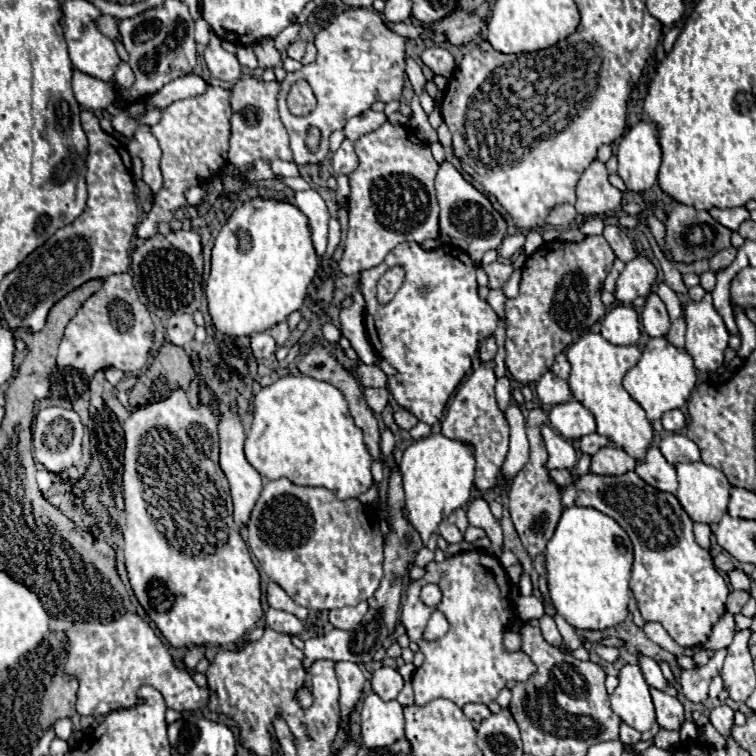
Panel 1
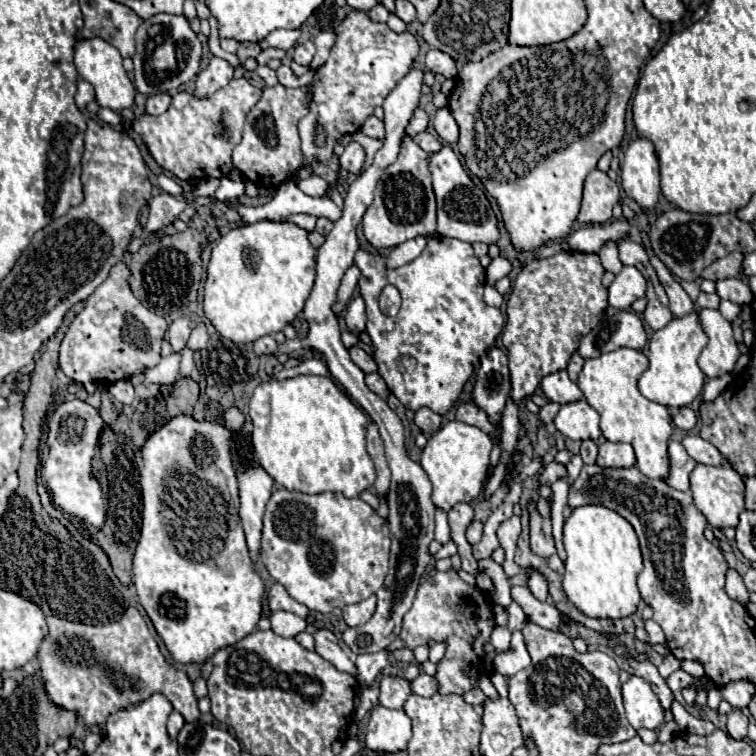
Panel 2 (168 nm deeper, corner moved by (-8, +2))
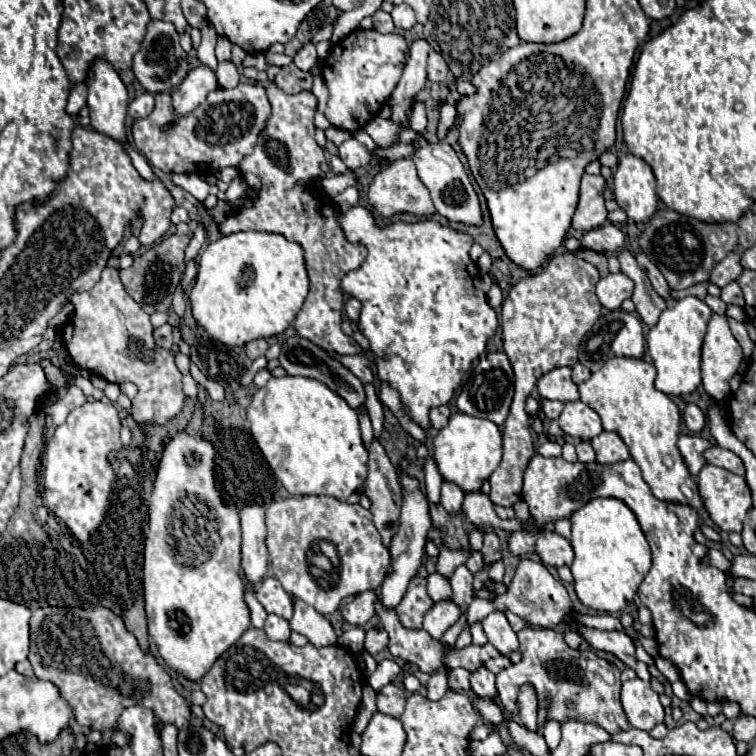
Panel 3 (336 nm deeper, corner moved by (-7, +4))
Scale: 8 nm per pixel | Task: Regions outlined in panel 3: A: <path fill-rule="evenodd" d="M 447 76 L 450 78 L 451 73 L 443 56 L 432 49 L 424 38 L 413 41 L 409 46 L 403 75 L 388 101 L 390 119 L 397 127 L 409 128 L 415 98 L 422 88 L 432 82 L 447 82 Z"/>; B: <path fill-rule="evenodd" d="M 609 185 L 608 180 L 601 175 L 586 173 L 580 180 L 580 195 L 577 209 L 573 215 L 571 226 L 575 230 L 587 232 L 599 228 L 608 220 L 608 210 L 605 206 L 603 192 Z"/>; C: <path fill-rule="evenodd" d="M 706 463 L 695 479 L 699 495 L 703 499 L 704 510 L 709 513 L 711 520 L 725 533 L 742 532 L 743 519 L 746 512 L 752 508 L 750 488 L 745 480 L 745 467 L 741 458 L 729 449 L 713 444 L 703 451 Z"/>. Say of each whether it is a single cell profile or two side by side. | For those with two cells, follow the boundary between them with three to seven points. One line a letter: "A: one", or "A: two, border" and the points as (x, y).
A: two, border (431, 48), (427, 52), (425, 64), (426, 78), (429, 82)
B: one
C: two, border (706, 463), (719, 465), (743, 476)

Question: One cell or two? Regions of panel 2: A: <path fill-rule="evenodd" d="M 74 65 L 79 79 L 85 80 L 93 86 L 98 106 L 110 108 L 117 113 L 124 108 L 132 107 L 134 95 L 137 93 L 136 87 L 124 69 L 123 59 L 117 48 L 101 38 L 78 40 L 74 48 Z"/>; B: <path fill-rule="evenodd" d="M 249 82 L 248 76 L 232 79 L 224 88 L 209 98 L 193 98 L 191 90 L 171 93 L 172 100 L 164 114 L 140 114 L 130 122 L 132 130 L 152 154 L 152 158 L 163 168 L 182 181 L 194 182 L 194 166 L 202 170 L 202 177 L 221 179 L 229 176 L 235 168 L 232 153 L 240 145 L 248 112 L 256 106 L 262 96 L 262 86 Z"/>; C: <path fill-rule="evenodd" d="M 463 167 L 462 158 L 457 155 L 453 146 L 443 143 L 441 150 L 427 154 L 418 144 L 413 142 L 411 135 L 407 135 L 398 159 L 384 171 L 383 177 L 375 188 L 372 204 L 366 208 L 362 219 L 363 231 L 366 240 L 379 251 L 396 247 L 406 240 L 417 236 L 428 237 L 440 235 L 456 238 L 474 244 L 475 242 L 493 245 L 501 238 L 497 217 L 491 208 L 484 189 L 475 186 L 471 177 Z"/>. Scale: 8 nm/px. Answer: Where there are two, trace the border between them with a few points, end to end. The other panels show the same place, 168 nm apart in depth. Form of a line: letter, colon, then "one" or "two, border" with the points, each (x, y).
A: one
B: one
C: two, border (429, 155), (427, 168), (431, 175), (431, 187), (435, 199), (436, 233)

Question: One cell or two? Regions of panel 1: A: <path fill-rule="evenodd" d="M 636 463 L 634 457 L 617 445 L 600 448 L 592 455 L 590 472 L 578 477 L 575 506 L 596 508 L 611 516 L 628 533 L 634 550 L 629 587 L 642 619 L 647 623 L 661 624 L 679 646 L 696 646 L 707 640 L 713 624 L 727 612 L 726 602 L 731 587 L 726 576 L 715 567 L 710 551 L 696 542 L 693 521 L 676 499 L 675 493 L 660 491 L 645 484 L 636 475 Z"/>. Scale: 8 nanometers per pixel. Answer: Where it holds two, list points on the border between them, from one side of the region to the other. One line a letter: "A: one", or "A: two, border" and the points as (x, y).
A: two, border (634, 471), (626, 471), (619, 475), (610, 476), (590, 472)

